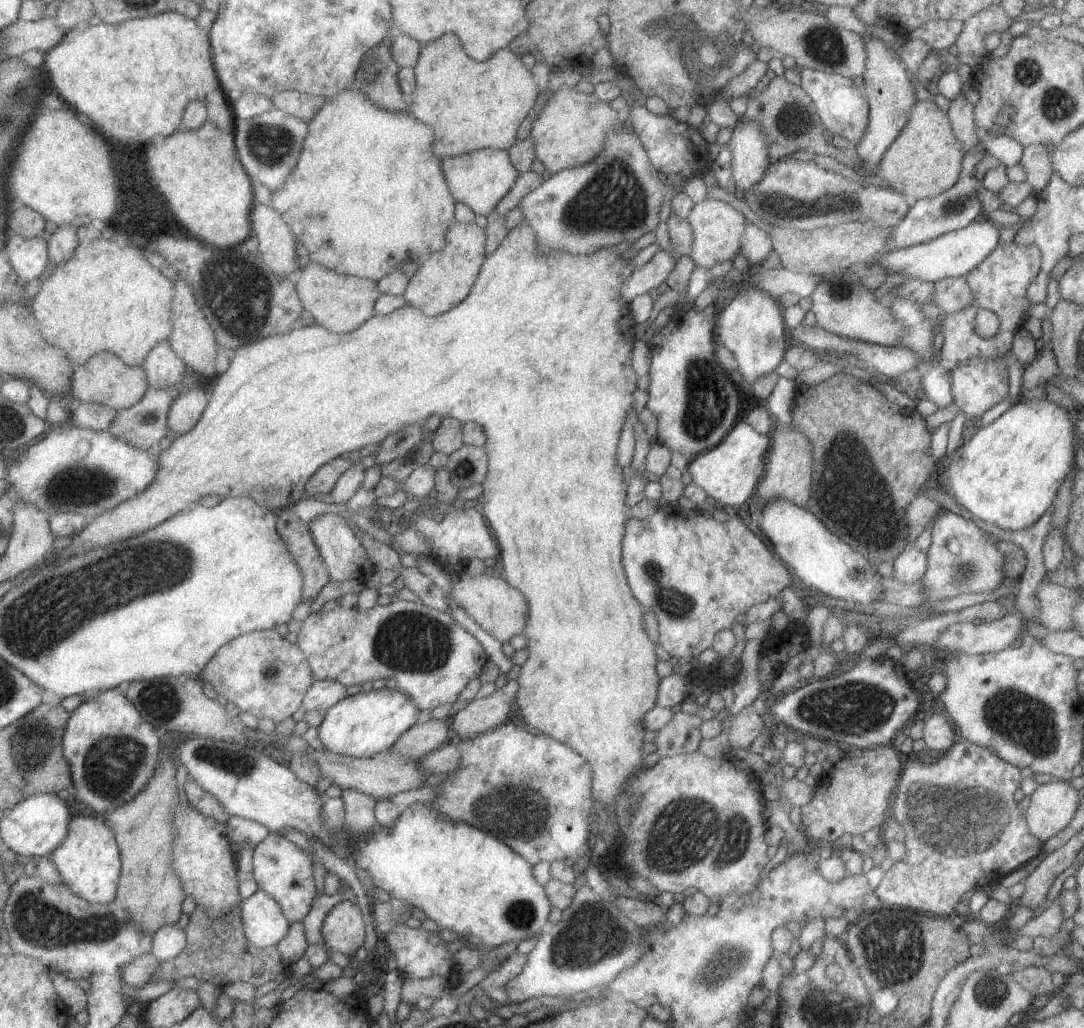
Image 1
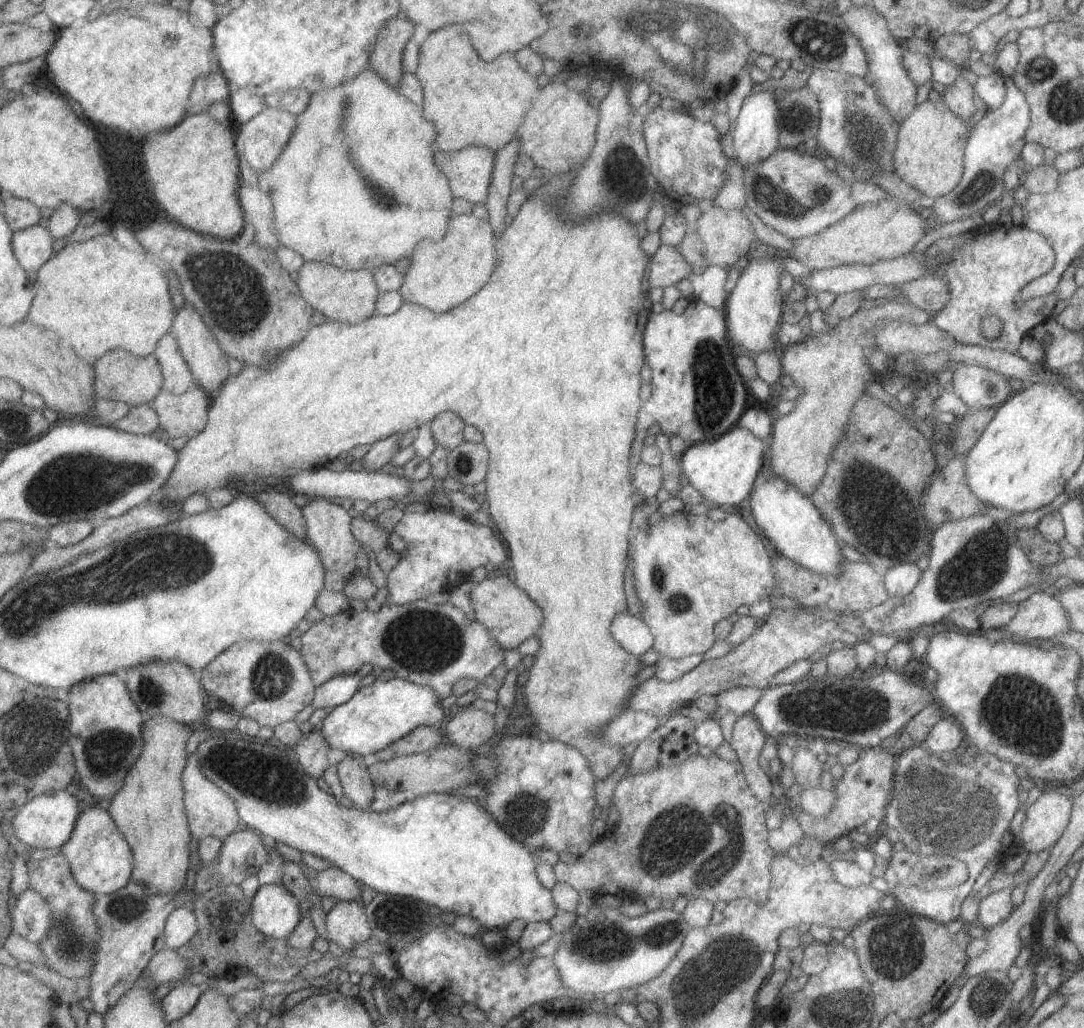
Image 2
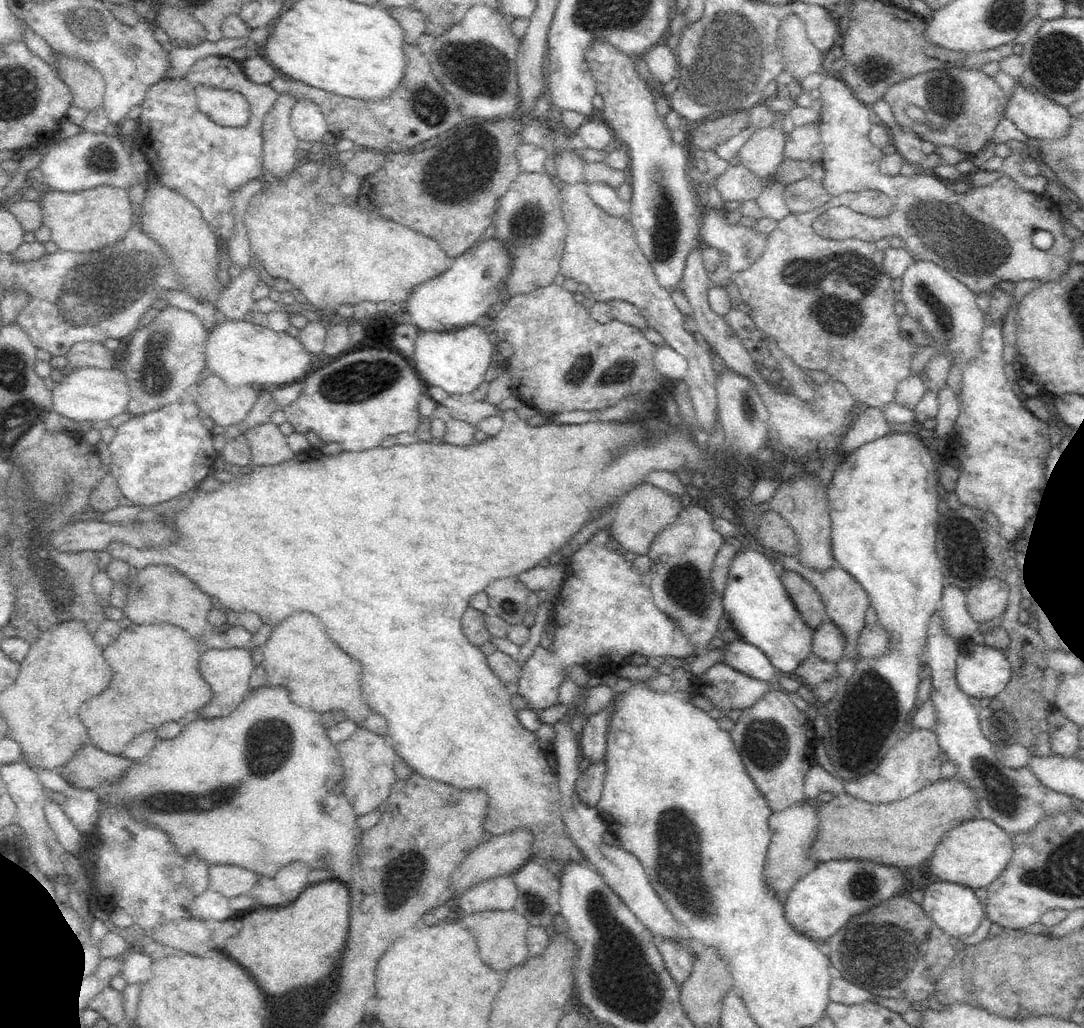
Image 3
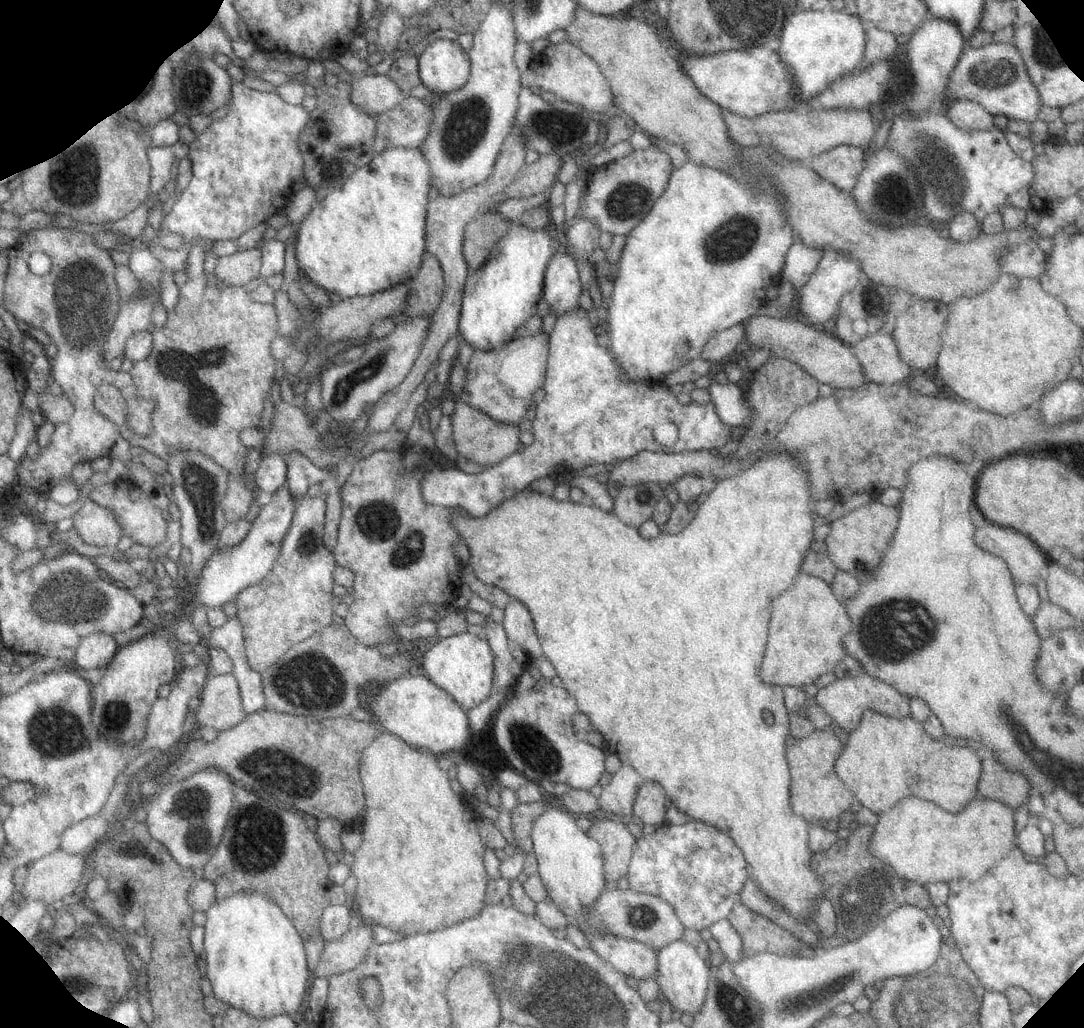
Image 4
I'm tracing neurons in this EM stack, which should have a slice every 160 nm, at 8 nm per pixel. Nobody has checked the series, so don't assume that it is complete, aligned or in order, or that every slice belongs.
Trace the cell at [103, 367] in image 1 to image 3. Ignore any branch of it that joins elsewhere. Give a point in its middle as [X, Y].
[501, 940]

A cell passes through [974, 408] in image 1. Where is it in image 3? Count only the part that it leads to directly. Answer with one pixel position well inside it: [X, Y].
[308, 123]

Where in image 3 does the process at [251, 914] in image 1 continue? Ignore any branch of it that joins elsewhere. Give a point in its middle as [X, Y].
[986, 671]

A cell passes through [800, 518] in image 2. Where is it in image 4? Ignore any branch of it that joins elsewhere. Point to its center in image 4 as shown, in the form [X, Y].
[415, 710]

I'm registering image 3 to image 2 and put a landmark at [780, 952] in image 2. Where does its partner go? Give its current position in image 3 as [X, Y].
[909, 176]

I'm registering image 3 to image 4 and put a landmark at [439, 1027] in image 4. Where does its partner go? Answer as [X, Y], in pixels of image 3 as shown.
[162, 155]

